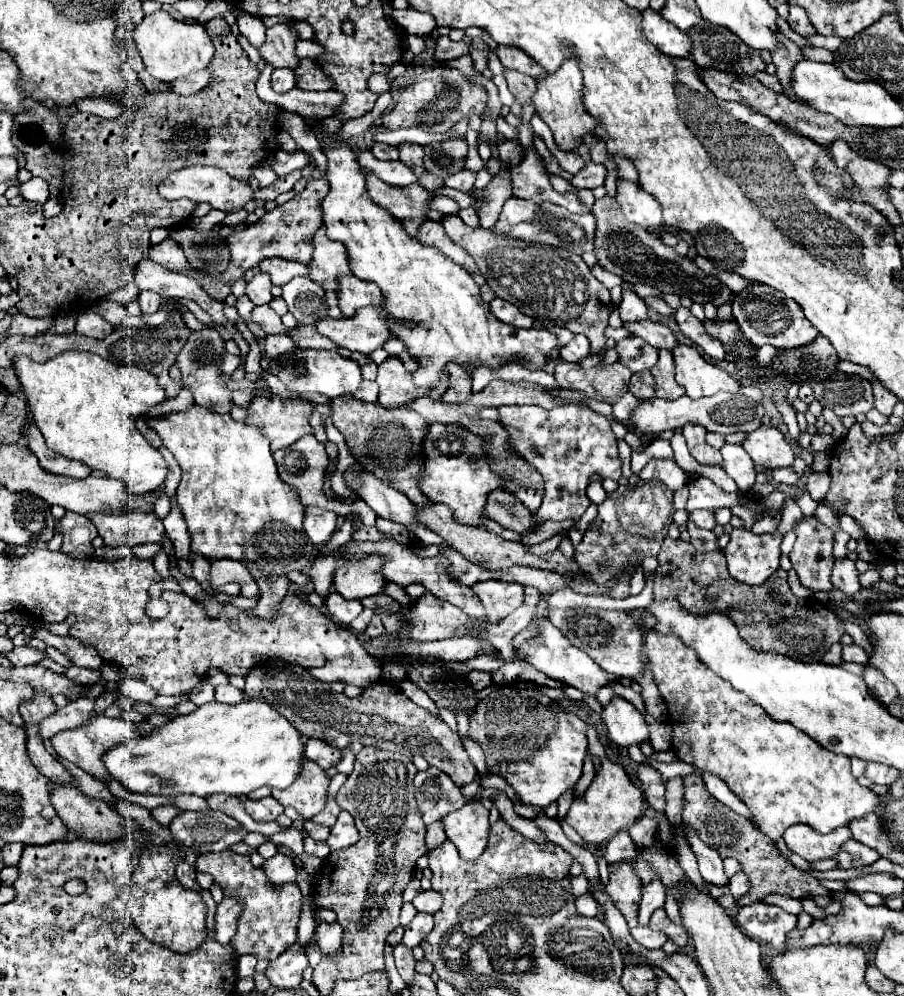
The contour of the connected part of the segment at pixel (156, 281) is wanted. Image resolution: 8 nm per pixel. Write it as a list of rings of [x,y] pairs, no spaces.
[[[144,258],[140,260],[134,272],[134,282],[140,290],[154,290],[162,298],[194,300],[214,318],[214,322],[224,324],[222,304],[218,304],[218,300],[210,300],[210,296],[206,296],[206,292],[202,292],[202,288],[198,288],[198,282],[190,280],[190,276],[164,270],[162,266],[154,264],[150,258]]]

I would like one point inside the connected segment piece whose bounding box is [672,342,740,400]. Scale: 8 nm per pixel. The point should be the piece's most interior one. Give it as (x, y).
(699, 378)

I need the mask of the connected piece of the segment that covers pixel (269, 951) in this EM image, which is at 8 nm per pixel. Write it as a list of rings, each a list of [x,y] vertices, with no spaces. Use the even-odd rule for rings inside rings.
[[[232,850],[224,852],[208,852],[196,860],[194,866],[198,872],[206,872],[214,876],[214,884],[218,884],[226,898],[242,900],[242,912],[238,916],[238,928],[232,938],[232,948],[236,958],[244,954],[252,954],[258,960],[276,960],[286,948],[296,942],[298,920],[302,914],[302,892],[296,882],[274,886],[266,880],[264,868],[256,868],[250,862],[250,856],[236,854]]]

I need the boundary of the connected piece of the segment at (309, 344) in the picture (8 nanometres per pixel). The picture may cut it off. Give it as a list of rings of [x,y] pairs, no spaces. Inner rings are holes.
[[[302,326],[302,328],[292,328],[292,330],[286,330],[286,334],[294,340],[296,346],[300,348],[316,348],[316,350],[336,350],[338,346],[324,338],[324,336],[318,336],[316,328],[314,326]]]

